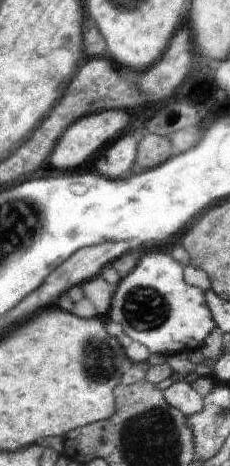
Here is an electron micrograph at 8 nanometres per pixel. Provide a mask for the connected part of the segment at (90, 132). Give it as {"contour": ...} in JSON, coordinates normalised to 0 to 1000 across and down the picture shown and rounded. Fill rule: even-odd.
{"contour":[[[452,236],[417,240],[409,249],[374,249],[348,255],[348,266],[313,266],[296,283],[278,283],[278,300],[243,309],[243,335],[226,335],[226,356],[261,369],[322,369],[365,361],[417,330],[435,330],[470,309],[496,307],[504,296],[548,279],[557,270],[557,245],[539,236]]]}

